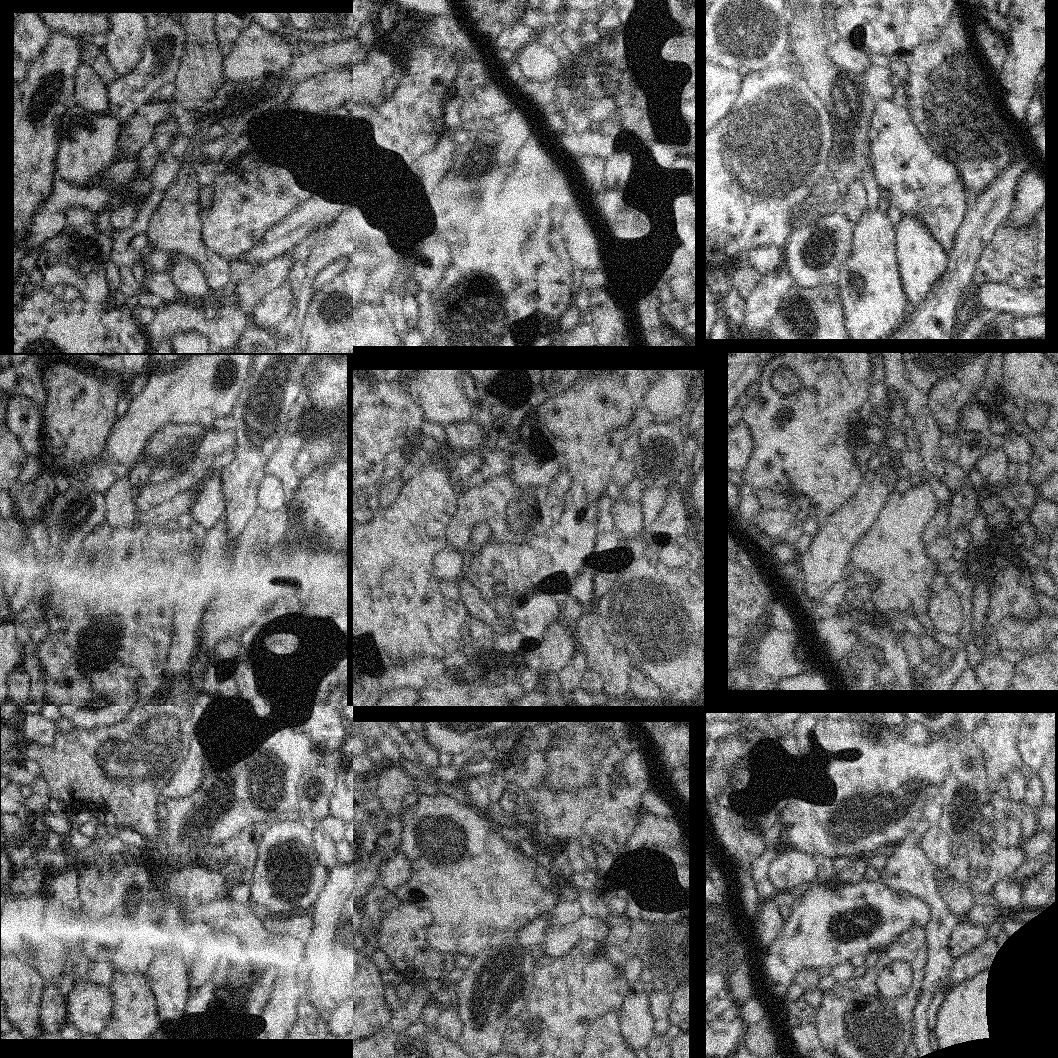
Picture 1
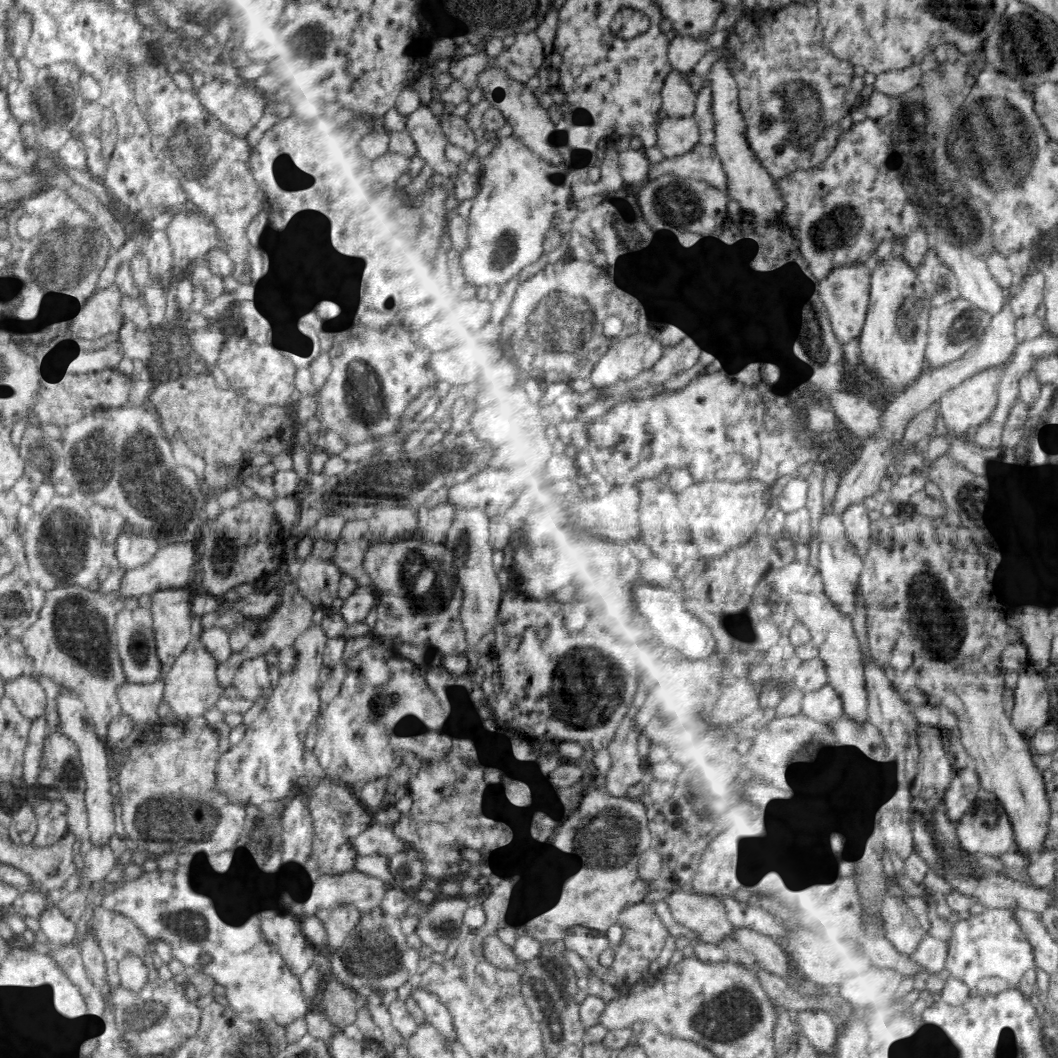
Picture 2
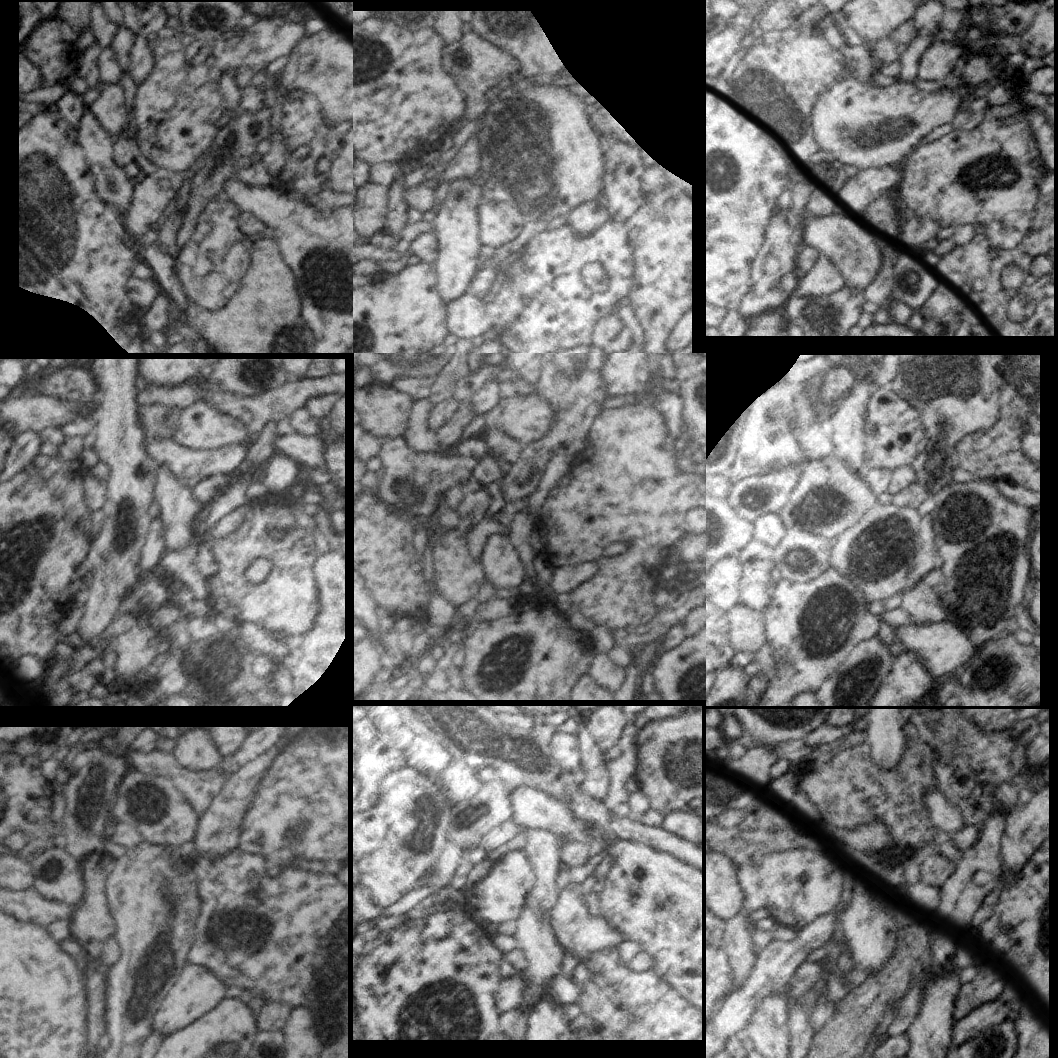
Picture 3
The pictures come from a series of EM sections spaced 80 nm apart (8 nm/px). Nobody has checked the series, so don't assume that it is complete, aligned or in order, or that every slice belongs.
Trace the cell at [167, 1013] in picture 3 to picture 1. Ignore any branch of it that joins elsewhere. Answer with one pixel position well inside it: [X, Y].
[920, 260]

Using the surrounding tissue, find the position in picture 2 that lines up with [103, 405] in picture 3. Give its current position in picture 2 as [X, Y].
[881, 454]

